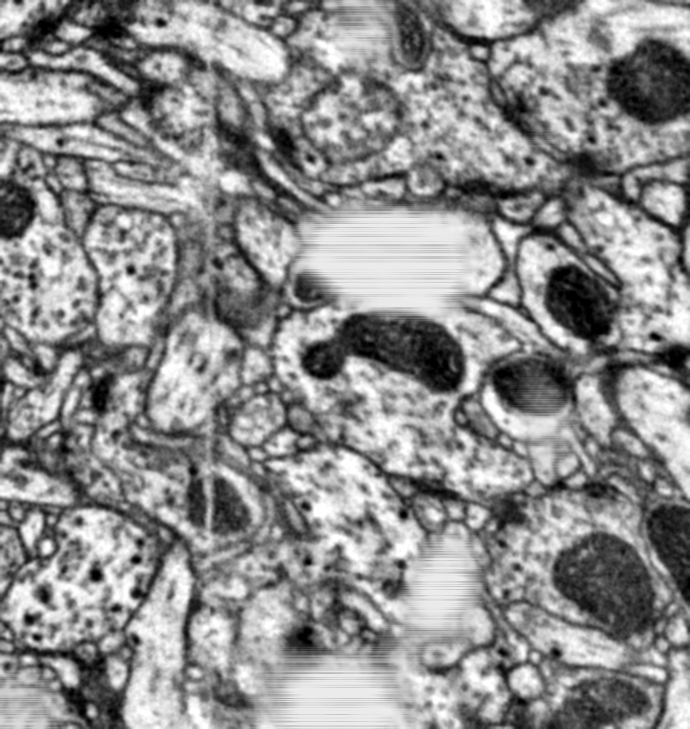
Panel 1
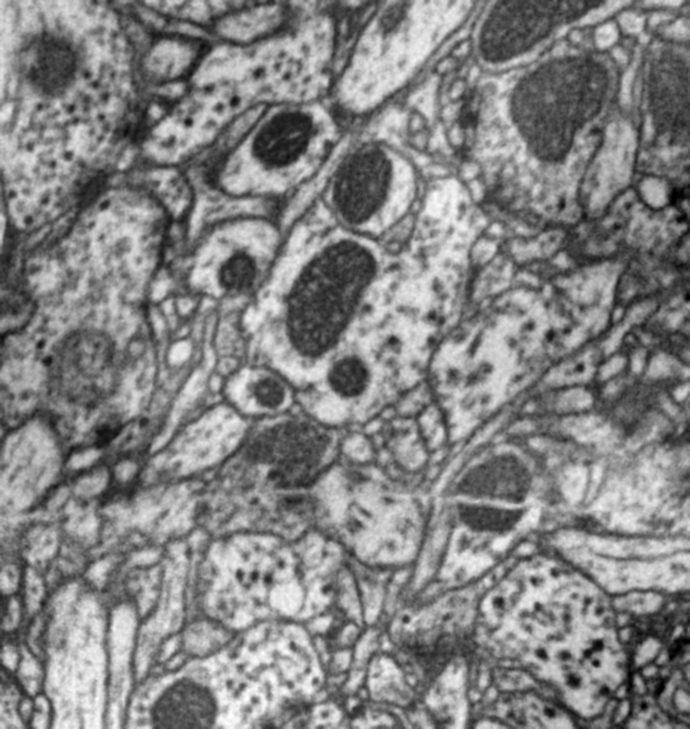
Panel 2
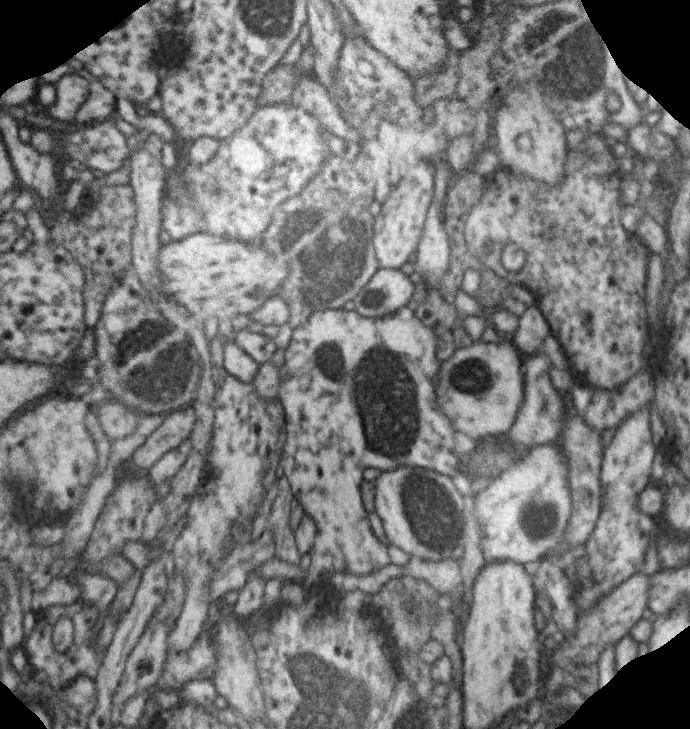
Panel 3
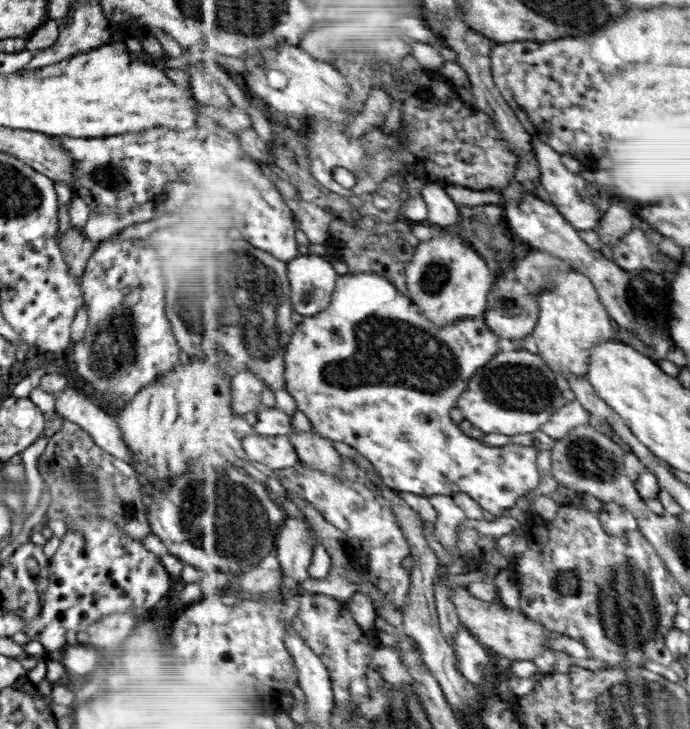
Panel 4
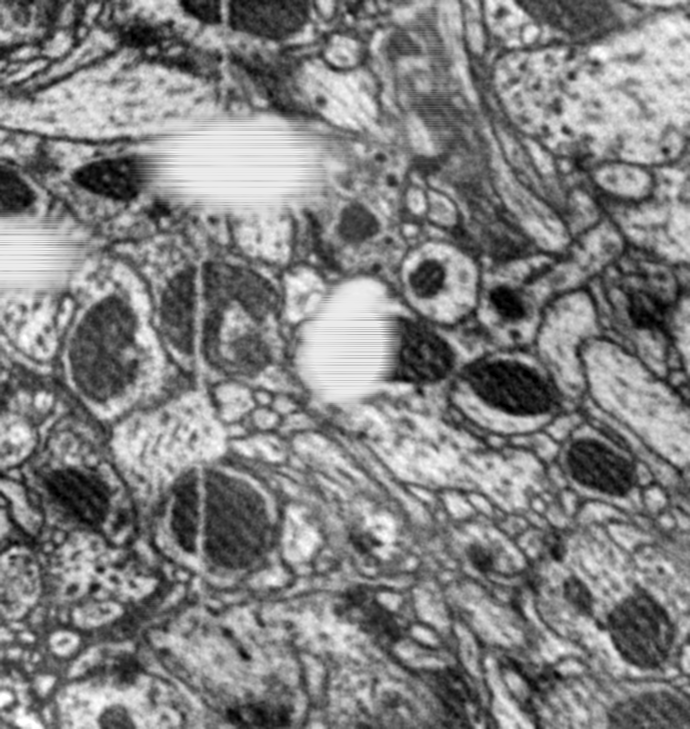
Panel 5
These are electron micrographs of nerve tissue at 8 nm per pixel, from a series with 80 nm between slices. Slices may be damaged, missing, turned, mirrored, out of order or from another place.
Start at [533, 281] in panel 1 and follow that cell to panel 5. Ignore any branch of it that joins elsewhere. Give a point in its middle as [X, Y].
[571, 318]

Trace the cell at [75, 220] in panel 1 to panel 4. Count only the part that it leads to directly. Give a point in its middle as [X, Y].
[76, 249]

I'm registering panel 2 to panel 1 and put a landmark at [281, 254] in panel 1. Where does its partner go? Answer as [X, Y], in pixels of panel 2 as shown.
[232, 422]

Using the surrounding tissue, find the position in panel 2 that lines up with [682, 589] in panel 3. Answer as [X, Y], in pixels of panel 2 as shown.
[209, 2]

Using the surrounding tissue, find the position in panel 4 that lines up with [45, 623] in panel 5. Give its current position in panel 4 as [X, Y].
[58, 636]

